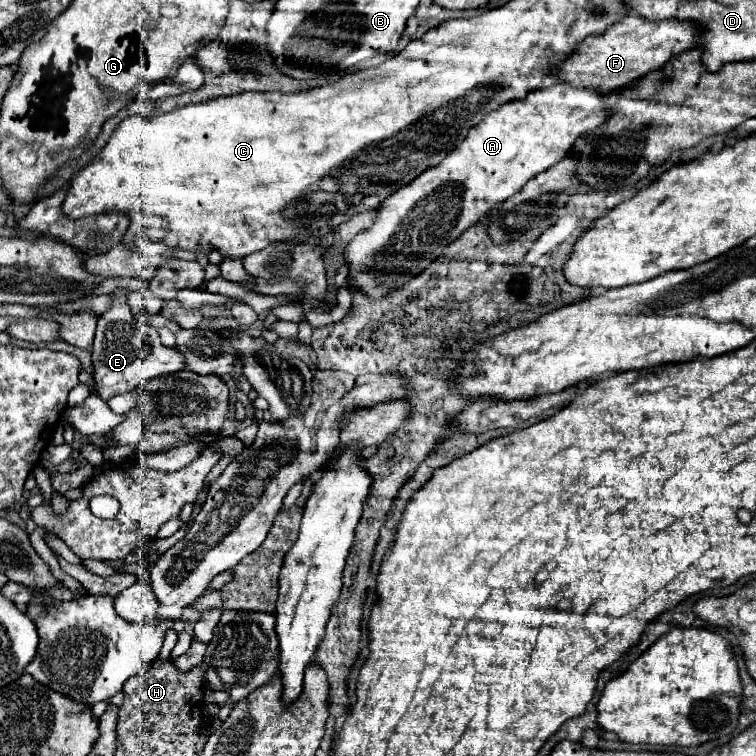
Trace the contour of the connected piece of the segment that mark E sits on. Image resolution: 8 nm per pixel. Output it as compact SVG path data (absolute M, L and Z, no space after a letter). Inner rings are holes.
M114 290L110 308L100 314L96 326L96 338L92 344L92 378L94 392L104 402L116 394L126 394L140 388L146 380L166 376L184 368L184 356L176 348L166 348L160 344L158 332L152 328L142 328L134 320L128 302L128 290Z

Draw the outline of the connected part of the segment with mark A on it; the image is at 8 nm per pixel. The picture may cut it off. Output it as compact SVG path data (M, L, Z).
M554 84L550 88L532 90L526 98L512 100L500 106L496 112L486 114L484 120L470 128L466 138L458 142L438 166L428 168L410 184L384 198L384 204L376 210L374 224L362 230L352 242L344 246L344 262L348 266L350 278L348 286L354 286L372 300L378 300L388 296L392 288L398 288L404 282L404 276L416 276L426 270L428 264L440 256L440 250L452 244L464 230L474 226L496 204L508 200L530 178L566 158L580 134L598 128L606 120L602 102L604 96L598 92L574 88L572 84Z

